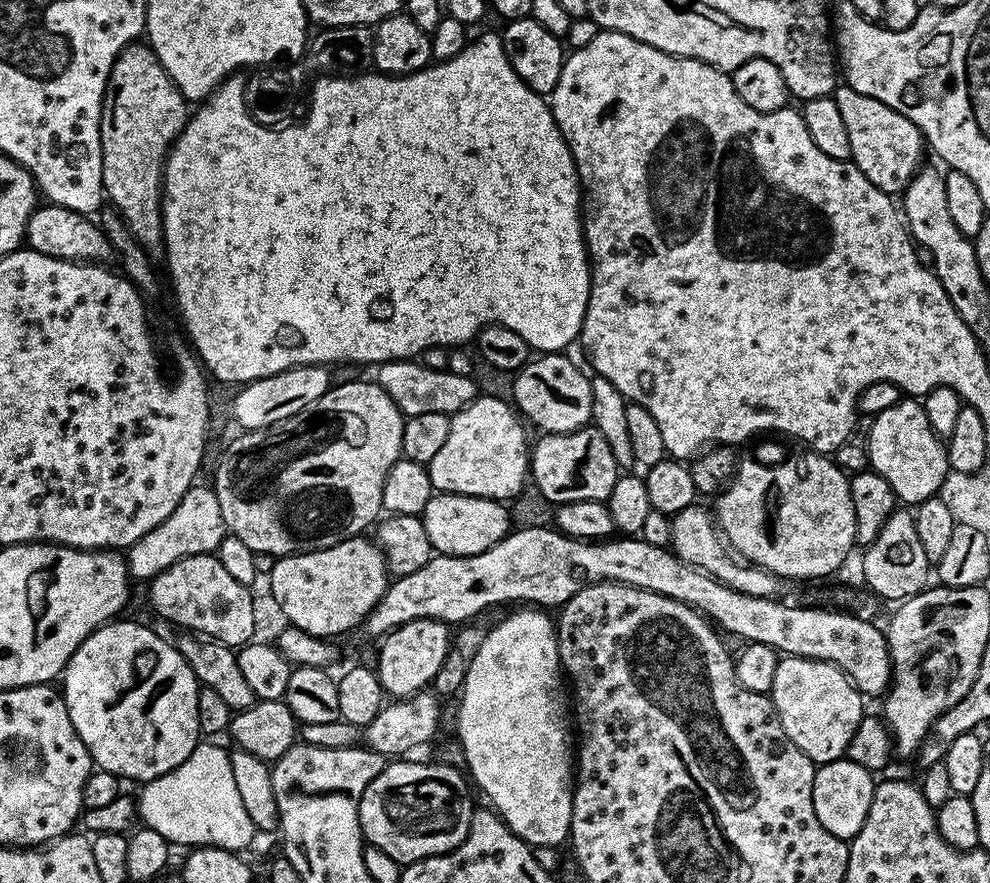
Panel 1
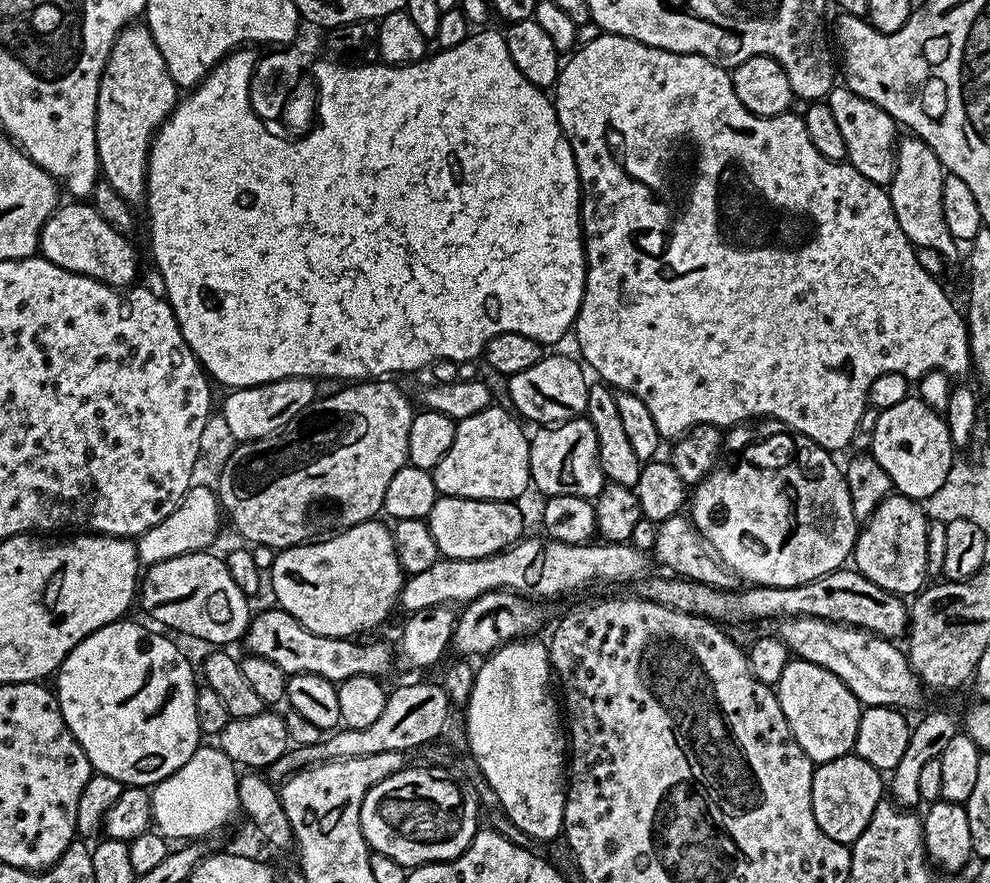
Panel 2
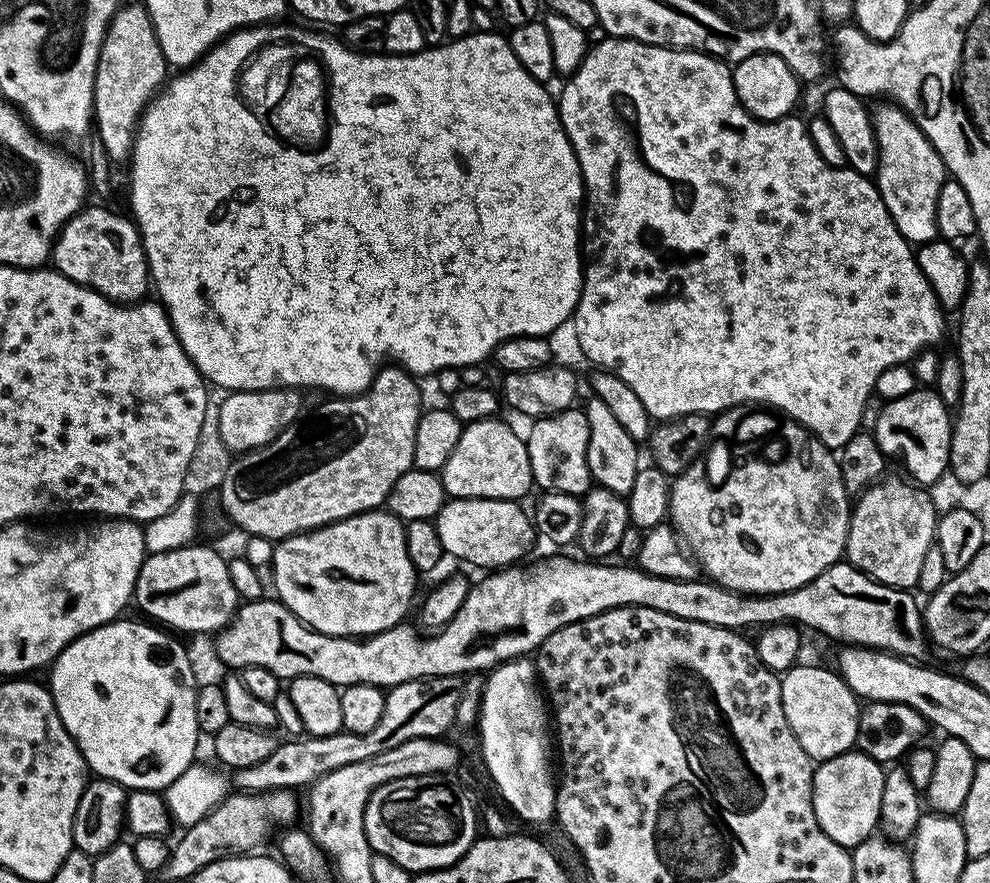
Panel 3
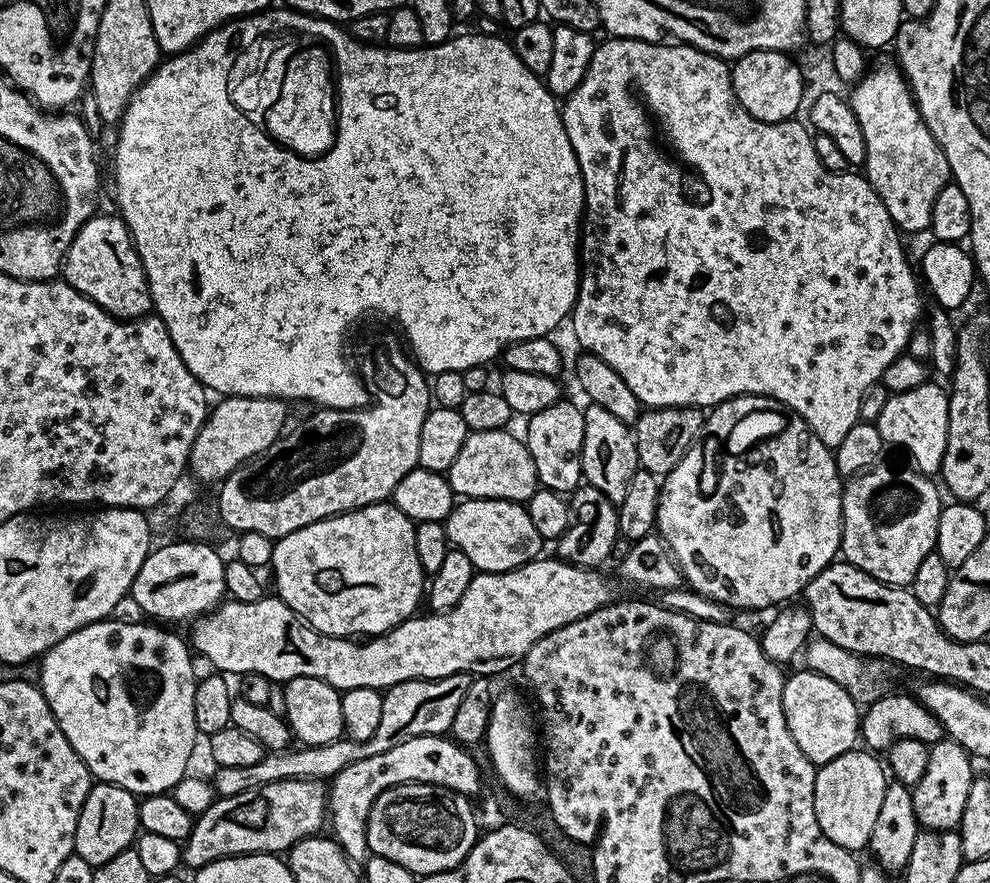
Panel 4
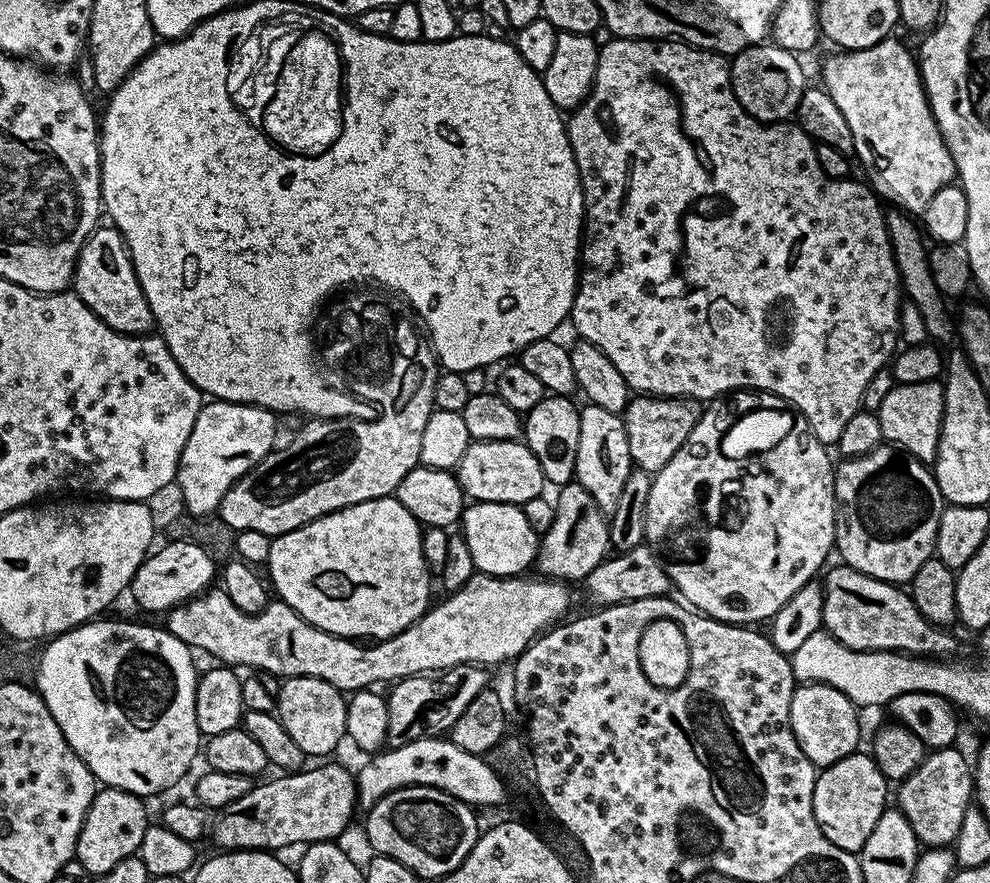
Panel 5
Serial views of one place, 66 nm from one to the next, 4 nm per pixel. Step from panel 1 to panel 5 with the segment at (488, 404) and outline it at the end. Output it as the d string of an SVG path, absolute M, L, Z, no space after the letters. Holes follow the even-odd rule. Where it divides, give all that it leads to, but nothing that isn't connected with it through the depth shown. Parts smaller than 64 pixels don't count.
M477 440L462 454L462 462L454 470L454 475L464 489L465 497L479 502L498 502L522 506L530 498L545 491L546 481L538 458L520 440Z

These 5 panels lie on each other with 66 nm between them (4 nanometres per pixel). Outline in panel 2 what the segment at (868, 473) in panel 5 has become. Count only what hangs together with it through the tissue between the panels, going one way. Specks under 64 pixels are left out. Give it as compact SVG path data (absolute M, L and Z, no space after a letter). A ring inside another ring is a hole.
M899 494L888 496L877 506L874 514L863 521L856 533L856 546L851 554L855 571L861 572L870 582L882 586L882 590L893 592L895 596L915 597L929 579L926 562L929 523L925 509L917 501Z

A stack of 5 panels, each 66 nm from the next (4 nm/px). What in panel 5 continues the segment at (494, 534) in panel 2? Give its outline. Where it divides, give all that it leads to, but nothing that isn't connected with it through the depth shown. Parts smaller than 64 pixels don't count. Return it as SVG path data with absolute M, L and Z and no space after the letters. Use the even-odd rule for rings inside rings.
M485 500L472 502L464 509L463 524L462 535L470 546L470 554L474 558L477 572L484 572L488 576L518 576L527 573L533 567L538 551L538 533L530 526L530 522L526 522L523 507Z

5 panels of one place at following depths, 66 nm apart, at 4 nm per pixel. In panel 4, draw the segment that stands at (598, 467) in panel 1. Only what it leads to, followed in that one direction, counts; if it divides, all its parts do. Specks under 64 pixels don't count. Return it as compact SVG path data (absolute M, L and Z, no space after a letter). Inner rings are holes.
M561 398L554 406L546 406L546 410L538 410L538 414L527 417L526 424L528 453L531 454L536 467L539 487L561 494L575 492L584 475L580 457L584 441L584 408L571 404L568 398Z

